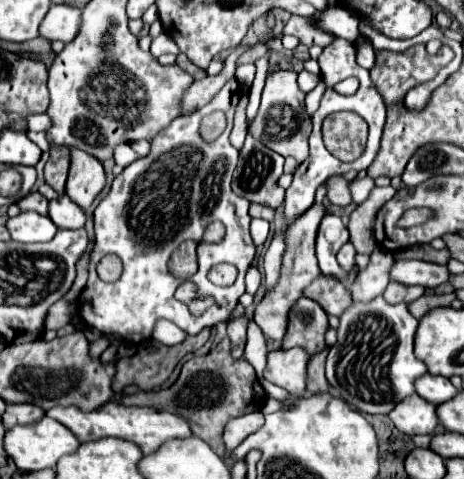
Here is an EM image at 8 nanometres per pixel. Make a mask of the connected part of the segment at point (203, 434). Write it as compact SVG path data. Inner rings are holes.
M224 339L218 343L208 355L204 357L192 357L184 363L182 375L178 381L162 391L150 391L150 393L136 393L132 397L122 399L120 403L124 405L138 405L138 407L152 407L158 411L168 411L174 415L180 415L188 421L192 433L200 439L204 439L214 453L220 457L226 455L224 441L222 441L222 431L228 423L228 419L260 411L266 401L266 393L260 387L256 373L250 363L246 361L236 361L230 355L230 341Z

